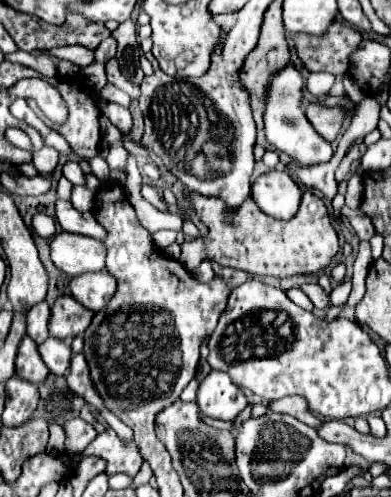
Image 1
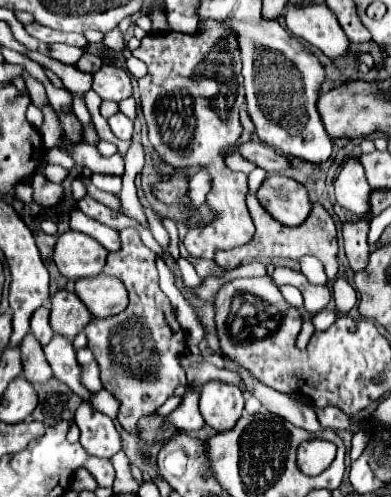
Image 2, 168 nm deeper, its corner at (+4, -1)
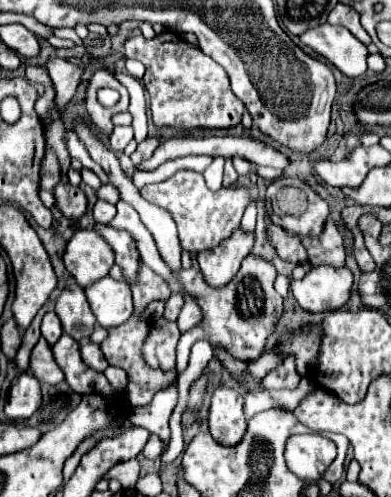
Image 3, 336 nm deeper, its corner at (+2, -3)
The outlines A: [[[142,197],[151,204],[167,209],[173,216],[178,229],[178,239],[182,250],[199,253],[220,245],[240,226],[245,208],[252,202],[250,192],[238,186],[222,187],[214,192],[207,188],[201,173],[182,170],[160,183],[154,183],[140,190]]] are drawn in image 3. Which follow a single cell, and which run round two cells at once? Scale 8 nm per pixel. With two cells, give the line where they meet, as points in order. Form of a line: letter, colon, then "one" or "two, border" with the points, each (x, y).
A: one

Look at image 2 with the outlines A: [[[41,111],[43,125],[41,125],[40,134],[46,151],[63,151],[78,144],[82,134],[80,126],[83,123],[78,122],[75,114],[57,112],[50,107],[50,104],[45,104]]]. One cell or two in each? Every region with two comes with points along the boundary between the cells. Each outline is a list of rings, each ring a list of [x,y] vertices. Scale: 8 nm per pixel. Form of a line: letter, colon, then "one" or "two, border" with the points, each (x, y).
A: two, border (59, 112), (58, 117), (64, 133), (75, 143)

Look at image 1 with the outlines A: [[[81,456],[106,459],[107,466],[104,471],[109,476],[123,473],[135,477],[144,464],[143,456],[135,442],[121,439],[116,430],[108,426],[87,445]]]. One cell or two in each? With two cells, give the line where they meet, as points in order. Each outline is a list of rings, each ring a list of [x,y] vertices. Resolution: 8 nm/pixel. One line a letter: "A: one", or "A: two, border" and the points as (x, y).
A: one

